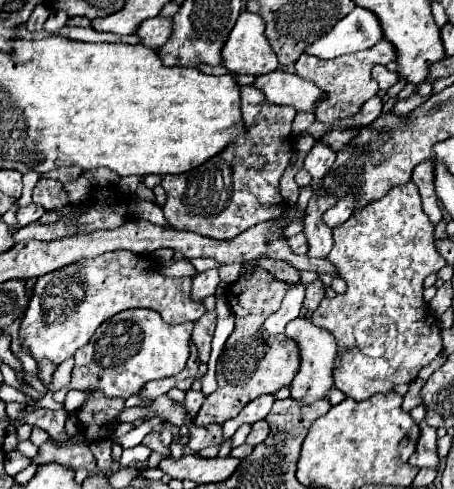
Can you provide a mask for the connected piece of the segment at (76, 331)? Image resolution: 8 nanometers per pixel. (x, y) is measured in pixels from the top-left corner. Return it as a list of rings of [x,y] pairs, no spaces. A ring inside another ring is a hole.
[[[119,249],[90,261],[80,261],[78,265],[68,265],[66,269],[58,269],[58,273],[46,273],[36,281],[30,305],[20,323],[18,335],[22,349],[36,361],[48,359],[54,365],[60,365],[72,357],[76,349],[86,345],[106,319],[134,307],[154,309],[170,325],[198,321],[206,311],[204,305],[194,305],[190,301],[192,279],[170,279],[152,271],[154,267],[152,259]]]

